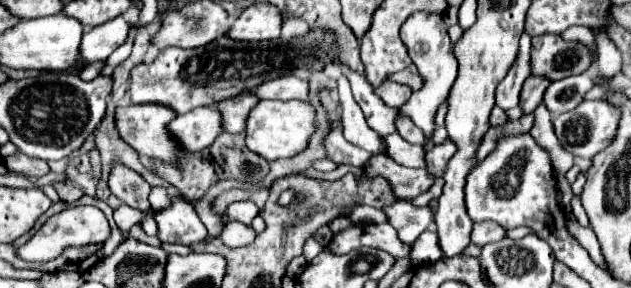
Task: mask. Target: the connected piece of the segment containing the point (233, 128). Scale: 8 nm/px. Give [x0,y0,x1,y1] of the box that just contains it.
[216,93,258,133]

